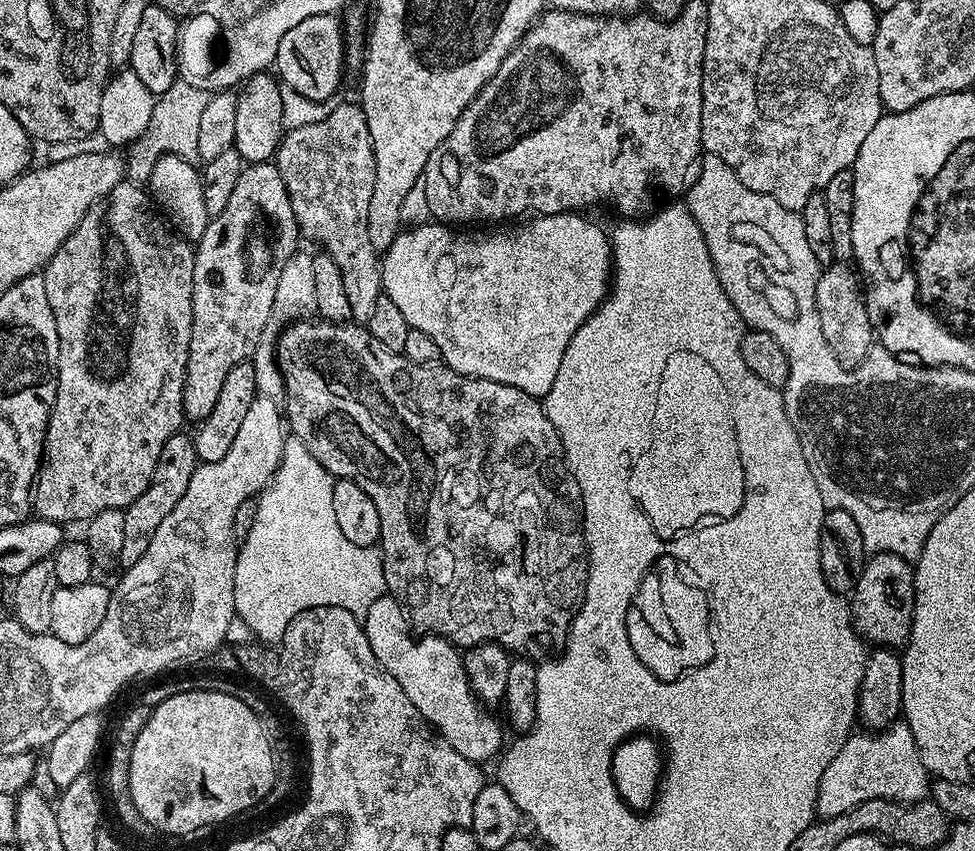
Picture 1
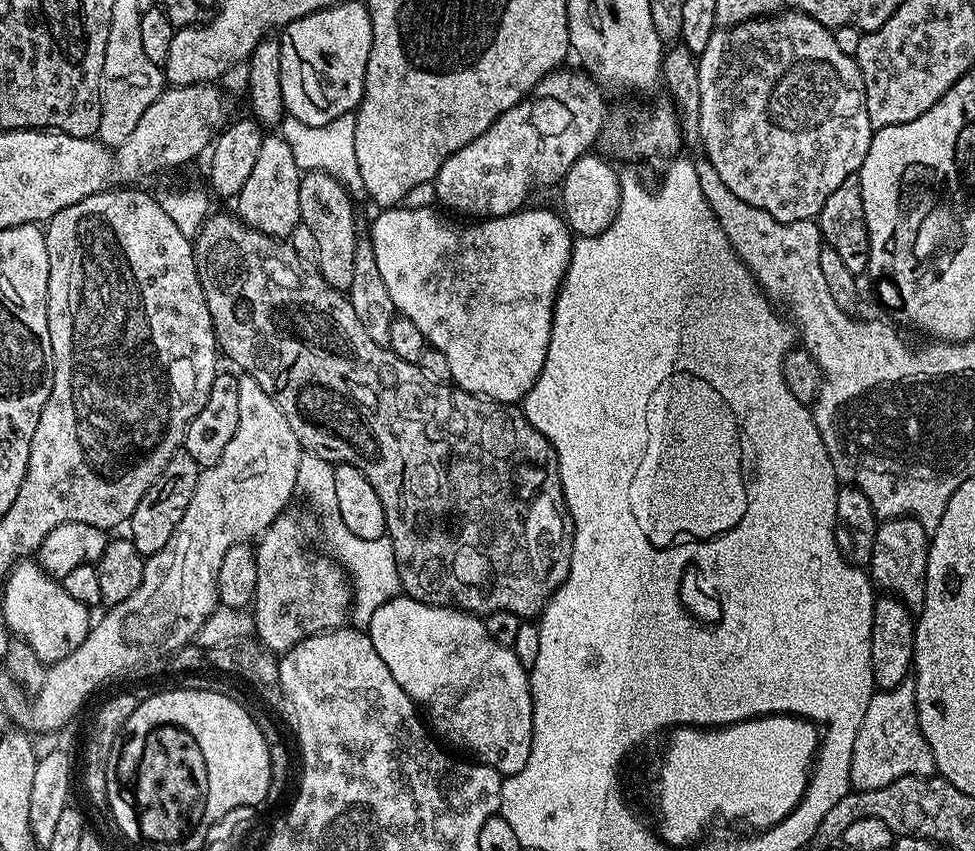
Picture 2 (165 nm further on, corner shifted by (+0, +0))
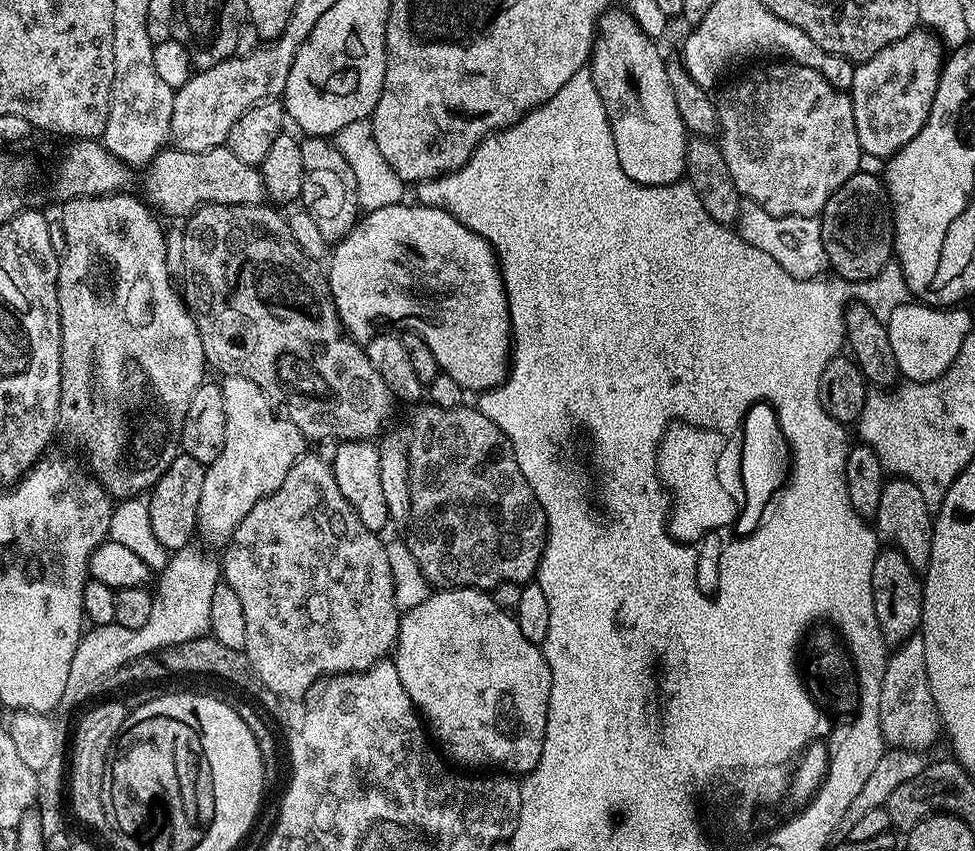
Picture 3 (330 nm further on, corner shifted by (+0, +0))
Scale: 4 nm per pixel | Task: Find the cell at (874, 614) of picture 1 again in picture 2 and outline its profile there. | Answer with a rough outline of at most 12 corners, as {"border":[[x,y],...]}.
{"border":[[912,516],[874,534],[870,579],[913,614],[926,598],[929,532]]}

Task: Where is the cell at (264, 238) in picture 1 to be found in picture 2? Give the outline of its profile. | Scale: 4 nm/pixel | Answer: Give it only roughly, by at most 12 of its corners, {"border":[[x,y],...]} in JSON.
{"border":[[280,134],[265,135],[235,215],[267,236],[300,225],[301,175]]}

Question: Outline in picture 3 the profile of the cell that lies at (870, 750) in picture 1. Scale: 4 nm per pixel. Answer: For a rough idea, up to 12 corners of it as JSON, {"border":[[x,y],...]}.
{"border":[[919,634],[882,674],[885,745],[924,752],[941,739]]}

